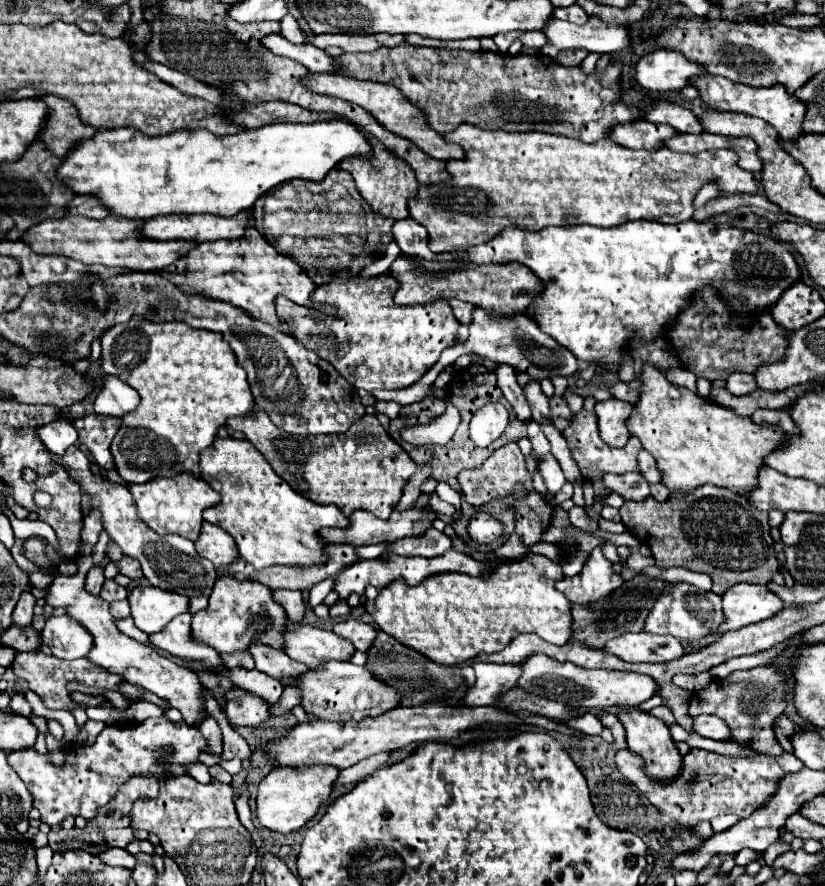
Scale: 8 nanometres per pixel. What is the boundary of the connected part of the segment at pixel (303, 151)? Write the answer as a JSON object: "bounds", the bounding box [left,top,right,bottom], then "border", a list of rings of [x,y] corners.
{"bounds":[57,119,371,219],"border":[[[345,119],[315,121],[315,123],[279,123],[259,129],[243,129],[235,135],[217,137],[209,131],[173,131],[167,135],[149,137],[133,127],[97,131],[93,139],[81,141],[75,149],[69,151],[63,165],[57,171],[57,177],[79,195],[95,195],[105,203],[113,215],[121,217],[139,217],[151,219],[157,215],[193,215],[193,213],[211,213],[211,215],[237,215],[245,209],[251,209],[253,203],[277,187],[279,183],[291,179],[305,181],[323,181],[323,177],[343,159],[349,157],[371,157],[371,143],[363,131]]]}

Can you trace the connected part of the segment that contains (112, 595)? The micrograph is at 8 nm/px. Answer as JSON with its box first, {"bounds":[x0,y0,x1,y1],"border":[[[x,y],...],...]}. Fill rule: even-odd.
{"bounds":[101,579,127,603],"border":[[[113,579],[105,581],[103,589],[101,589],[101,597],[107,601],[107,603],[113,603],[113,601],[121,601],[121,599],[127,599],[127,589],[117,585]]]}

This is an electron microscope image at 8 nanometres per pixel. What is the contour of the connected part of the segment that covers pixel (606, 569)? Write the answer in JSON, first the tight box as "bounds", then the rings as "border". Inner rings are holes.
{"bounds":[557,549,623,603],"border":[[[593,549],[579,575],[557,581],[557,589],[571,603],[595,603],[605,599],[605,595],[611,595],[619,585],[623,585],[621,575],[613,573],[611,561],[605,559],[601,549]]]}

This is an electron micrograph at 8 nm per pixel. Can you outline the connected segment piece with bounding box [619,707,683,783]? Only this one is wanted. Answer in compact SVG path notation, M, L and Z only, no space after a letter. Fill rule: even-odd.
M619 707L619 709L621 709L619 721L623 723L623 727L627 731L627 747L629 747L629 751L633 751L635 755L639 755L643 759L645 775L655 781L661 781L661 783L677 779L681 773L681 767L683 767L683 757L679 755L675 741L671 739L669 727L661 719L657 719L649 713L641 713L639 709L631 709L631 707Z

